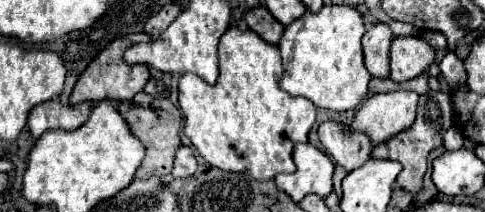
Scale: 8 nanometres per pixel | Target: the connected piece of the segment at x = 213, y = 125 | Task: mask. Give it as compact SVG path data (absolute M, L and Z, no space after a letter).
M229 26L229 30L219 40L219 78L217 78L217 82L207 84L205 80L197 78L195 74L183 74L181 76L181 80L179 80L179 106L185 114L185 134L191 140L191 144L197 148L201 158L205 158L211 166L227 170L227 172L249 172L255 180L271 180L279 172L295 172L295 164L291 160L293 144L295 142L307 142L307 134L309 134L309 130L315 122L315 104L311 104L311 100L297 98L297 96L291 96L289 92L281 90L279 88L281 74L283 74L283 66L281 66L281 56L277 52L275 44L269 44L269 42L261 40L261 36L257 36L253 30L239 30L237 26Z

